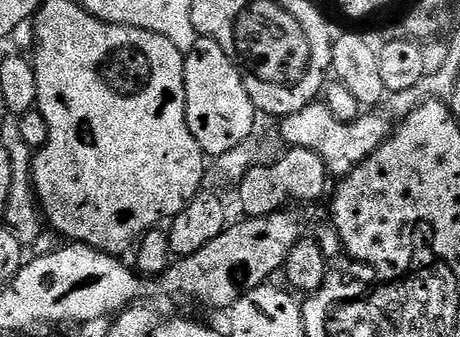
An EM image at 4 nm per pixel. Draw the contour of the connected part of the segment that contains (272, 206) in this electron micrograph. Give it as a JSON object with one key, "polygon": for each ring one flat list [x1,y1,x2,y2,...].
{"polygon":[[293,145,288,152,286,162,280,160,270,164,256,165,243,176,236,195,245,217,252,219,279,212,287,205,285,203,289,198,302,202,314,202,323,196,328,180,330,181,330,173,321,156,308,147,296,145]]}

